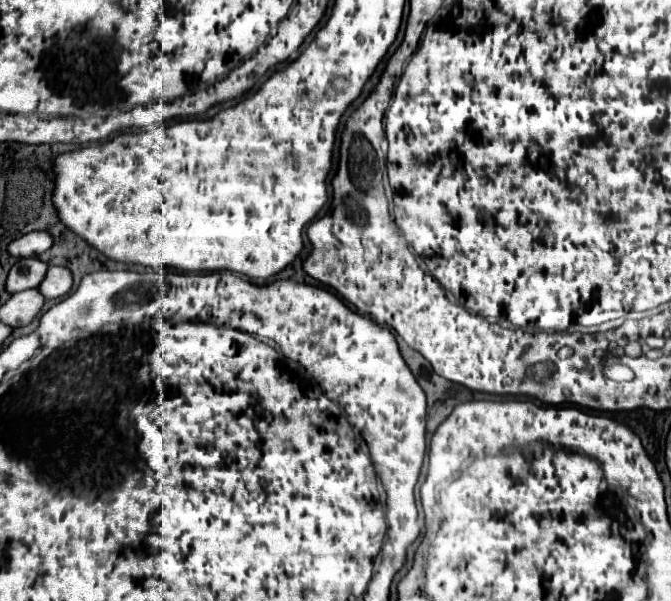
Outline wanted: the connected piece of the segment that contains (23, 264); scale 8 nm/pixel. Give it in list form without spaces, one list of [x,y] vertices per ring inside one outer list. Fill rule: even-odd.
[[[31,257],[31,259],[19,259],[11,271],[9,271],[9,277],[7,277],[7,293],[17,293],[17,291],[25,291],[25,289],[35,289],[41,279],[45,277],[45,271],[47,271],[47,263],[39,261],[37,257]]]

